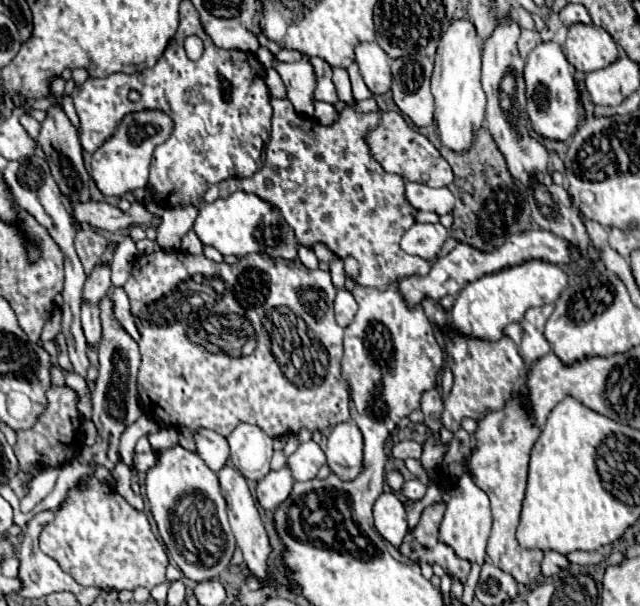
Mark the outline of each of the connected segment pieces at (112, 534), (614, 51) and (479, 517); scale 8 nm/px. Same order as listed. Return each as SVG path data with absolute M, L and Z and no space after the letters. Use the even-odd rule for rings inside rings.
M95 478L87 490L71 488L55 520L43 528L39 548L77 584L101 590L135 590L139 586L151 590L165 582L169 564L163 546L151 532L147 514L135 510L119 492Z
M573 24L567 30L563 50L569 64L585 74L605 68L619 58L619 48L613 38L593 24Z
M465 474L457 480L455 488L449 492L449 502L445 510L445 518L439 528L439 540L453 546L457 556L483 564L485 562L485 546L487 538L491 532L491 508L489 508L489 498L487 494Z

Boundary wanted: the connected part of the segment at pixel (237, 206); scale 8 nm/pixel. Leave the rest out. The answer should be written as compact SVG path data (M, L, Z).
M233 192L227 198L219 198L211 204L203 204L201 212L193 224L193 230L197 232L199 240L203 244L209 244L217 248L223 256L245 256L251 252L267 254L271 258L283 258L283 260L297 260L297 246L299 240L295 240L295 232L291 232L291 226L279 216L279 210L273 204L267 204L267 200L247 194L247 192Z

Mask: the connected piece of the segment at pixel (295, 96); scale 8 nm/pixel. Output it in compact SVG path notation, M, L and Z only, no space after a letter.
M263 48L257 52L259 62L265 68L275 68L279 76L283 78L283 84L287 88L287 98L295 106L295 110L301 116L313 116L313 90L315 90L315 74L313 66L305 62L277 62L271 52L265 52Z

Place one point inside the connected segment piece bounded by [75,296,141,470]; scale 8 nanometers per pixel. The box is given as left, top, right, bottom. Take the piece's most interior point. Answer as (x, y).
(115, 402)

